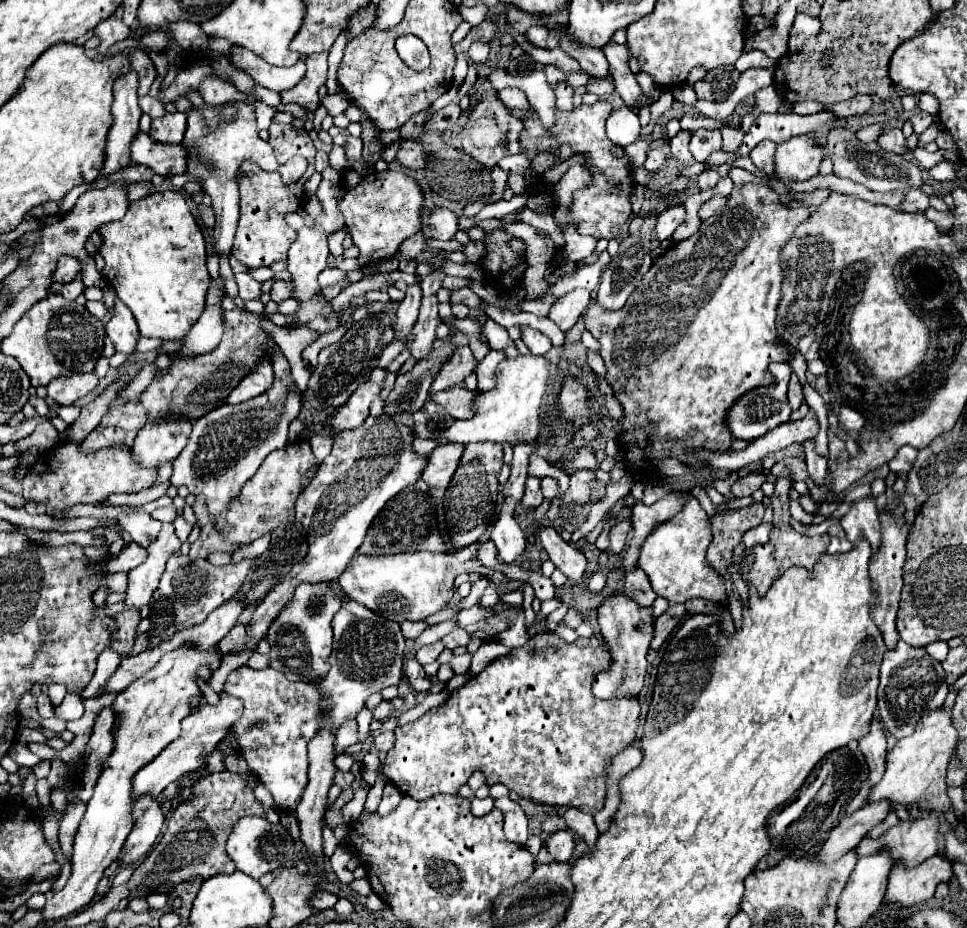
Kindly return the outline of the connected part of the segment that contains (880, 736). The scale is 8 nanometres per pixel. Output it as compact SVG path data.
M878 715L872 717L870 731L858 743L860 743L860 749L868 761L868 767L870 767L870 783L876 785L876 781L882 779L884 765L886 765L886 761L884 761L884 757L886 757L886 733L884 733L882 723L878 721Z

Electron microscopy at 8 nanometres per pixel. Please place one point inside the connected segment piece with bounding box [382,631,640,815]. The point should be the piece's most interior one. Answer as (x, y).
(529, 720)

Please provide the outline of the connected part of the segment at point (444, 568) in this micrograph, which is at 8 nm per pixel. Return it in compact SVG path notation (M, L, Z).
M478 543L456 551L456 553L400 553L390 557L356 557L352 559L350 567L338 577L346 595L372 609L384 619L390 621L422 621L428 615L444 609L454 597L454 579L460 573L479 572L492 581L499 588L504 588L510 579L499 571L494 571L480 565L472 555L478 549Z

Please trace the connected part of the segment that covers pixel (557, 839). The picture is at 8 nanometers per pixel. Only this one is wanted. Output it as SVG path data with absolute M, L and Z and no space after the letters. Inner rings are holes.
M558 831L550 837L546 837L544 845L556 863L568 863L574 853L574 847L576 847L574 837L568 831Z

